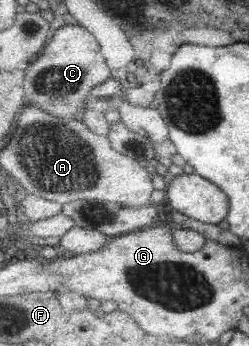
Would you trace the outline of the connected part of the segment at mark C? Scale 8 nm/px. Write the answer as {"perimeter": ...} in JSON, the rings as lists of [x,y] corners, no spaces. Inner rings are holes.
{"perimeter":[[[78,24],[63,25],[52,34],[43,53],[28,65],[26,72],[24,88],[31,106],[40,110],[44,108],[44,112],[64,120],[82,119],[90,90],[112,76],[98,39]]]}

